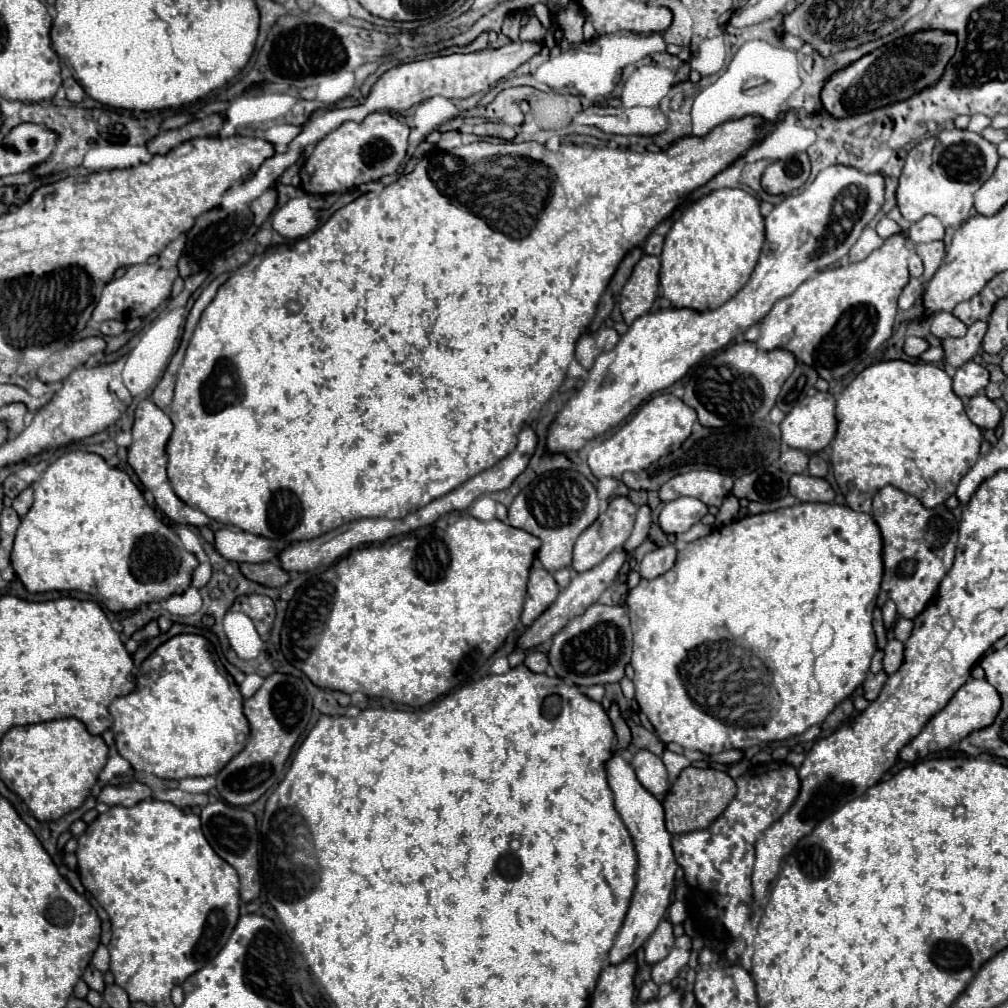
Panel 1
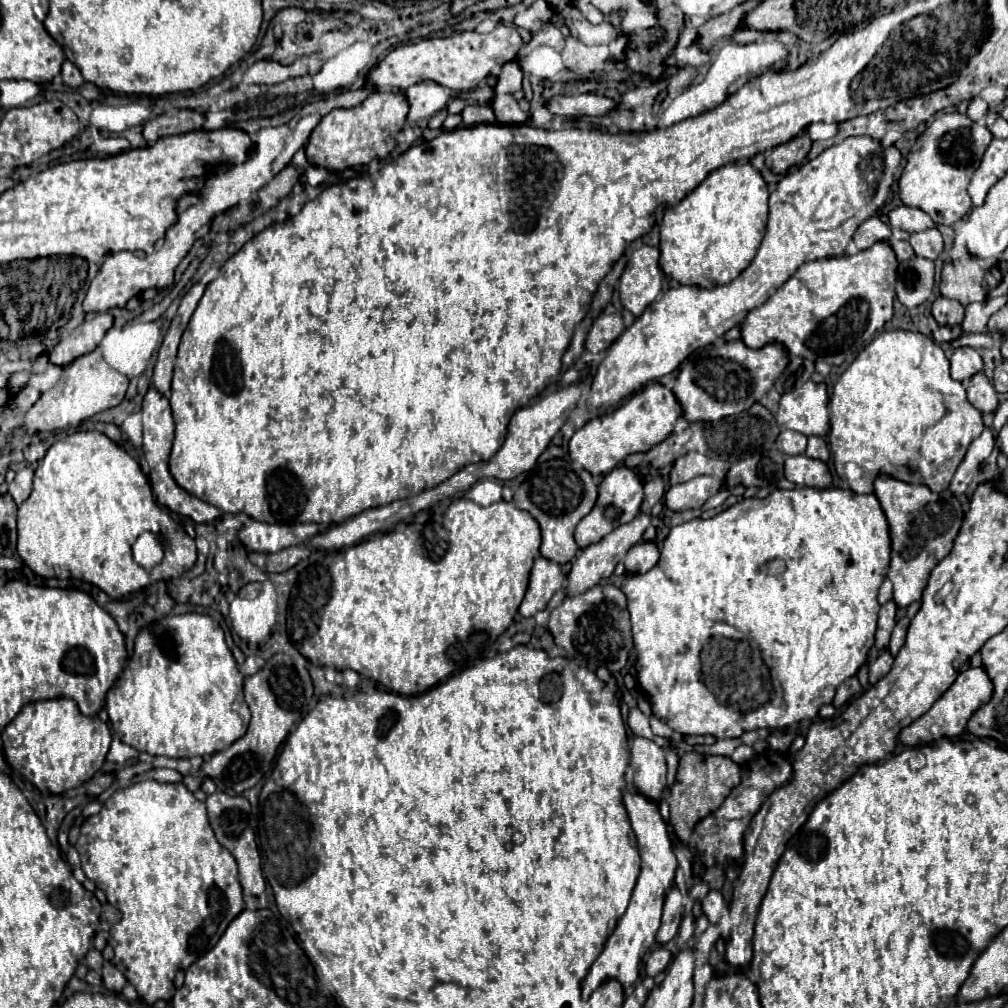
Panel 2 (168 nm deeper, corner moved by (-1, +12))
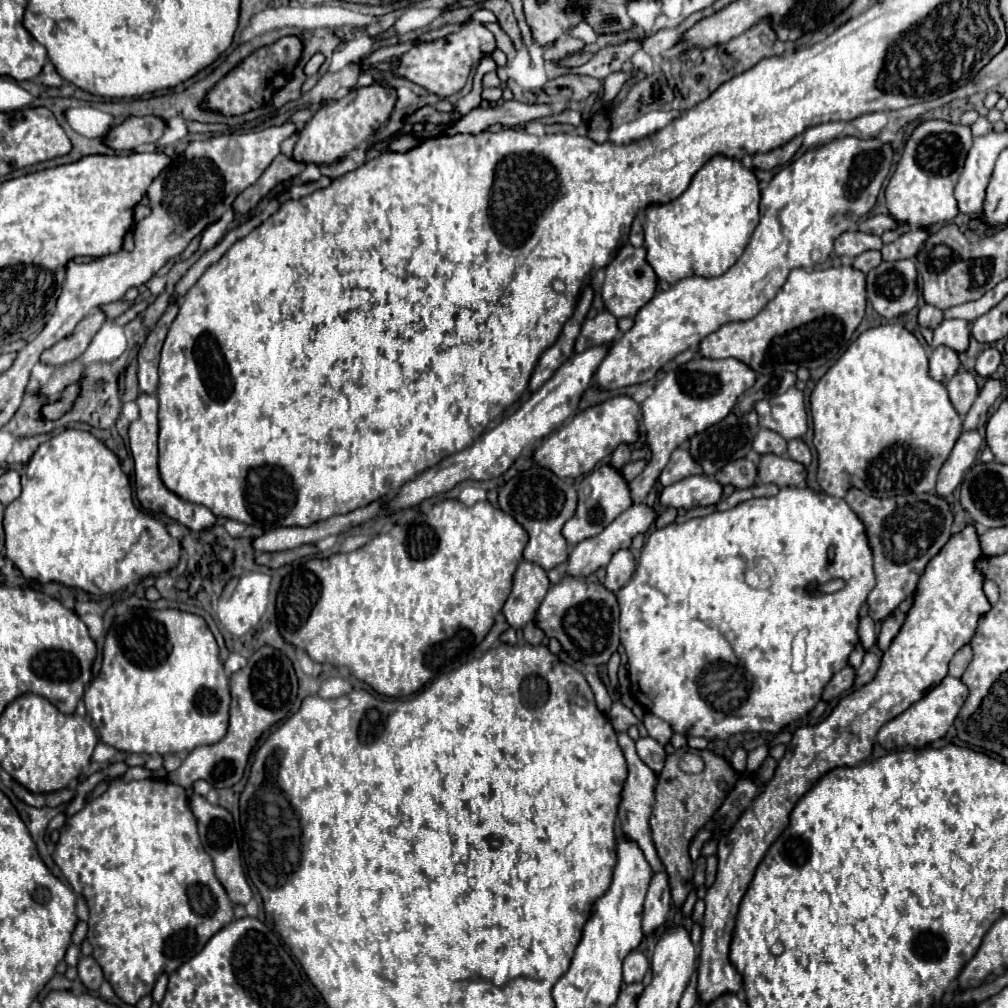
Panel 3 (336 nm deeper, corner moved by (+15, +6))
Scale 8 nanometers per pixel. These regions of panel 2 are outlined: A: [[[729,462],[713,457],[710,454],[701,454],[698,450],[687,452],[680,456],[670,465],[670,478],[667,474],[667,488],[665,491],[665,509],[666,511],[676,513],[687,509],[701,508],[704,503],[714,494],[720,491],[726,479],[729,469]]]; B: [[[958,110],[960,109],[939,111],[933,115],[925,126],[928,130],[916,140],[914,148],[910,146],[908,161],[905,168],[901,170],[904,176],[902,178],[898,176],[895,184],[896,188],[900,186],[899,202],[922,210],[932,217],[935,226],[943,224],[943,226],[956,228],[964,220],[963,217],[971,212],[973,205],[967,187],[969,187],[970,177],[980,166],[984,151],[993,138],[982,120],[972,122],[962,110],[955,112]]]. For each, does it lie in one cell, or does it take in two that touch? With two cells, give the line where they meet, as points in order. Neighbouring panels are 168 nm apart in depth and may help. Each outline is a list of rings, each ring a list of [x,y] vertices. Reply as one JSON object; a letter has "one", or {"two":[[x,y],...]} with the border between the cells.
{"A":{"two":[[723,482],[713,475],[703,474],[668,485]]},"B":"one"}

